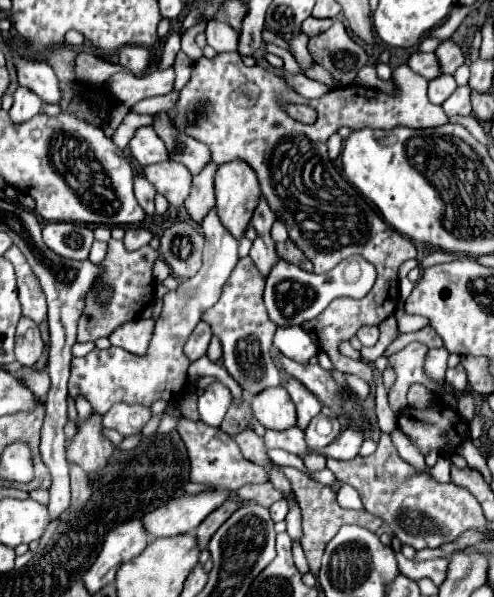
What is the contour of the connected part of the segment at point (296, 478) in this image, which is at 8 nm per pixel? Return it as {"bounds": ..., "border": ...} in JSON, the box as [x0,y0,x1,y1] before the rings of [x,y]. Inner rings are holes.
{"bounds":[281,468,383,574],"border":[[[281,468],[281,472],[289,478],[291,486],[293,486],[293,492],[297,496],[297,502],[299,502],[299,508],[301,508],[301,514],[303,514],[303,536],[301,536],[301,546],[303,546],[303,552],[305,552],[305,558],[309,562],[309,568],[313,574],[319,572],[319,562],[321,562],[321,556],[323,556],[323,550],[327,546],[327,542],[339,532],[341,526],[345,524],[355,524],[355,526],[361,526],[361,528],[369,528],[369,530],[375,530],[379,528],[383,522],[369,514],[367,510],[345,510],[337,504],[337,494],[331,490],[331,486],[323,486],[315,480],[311,480],[307,474],[299,472],[297,468]]]}

